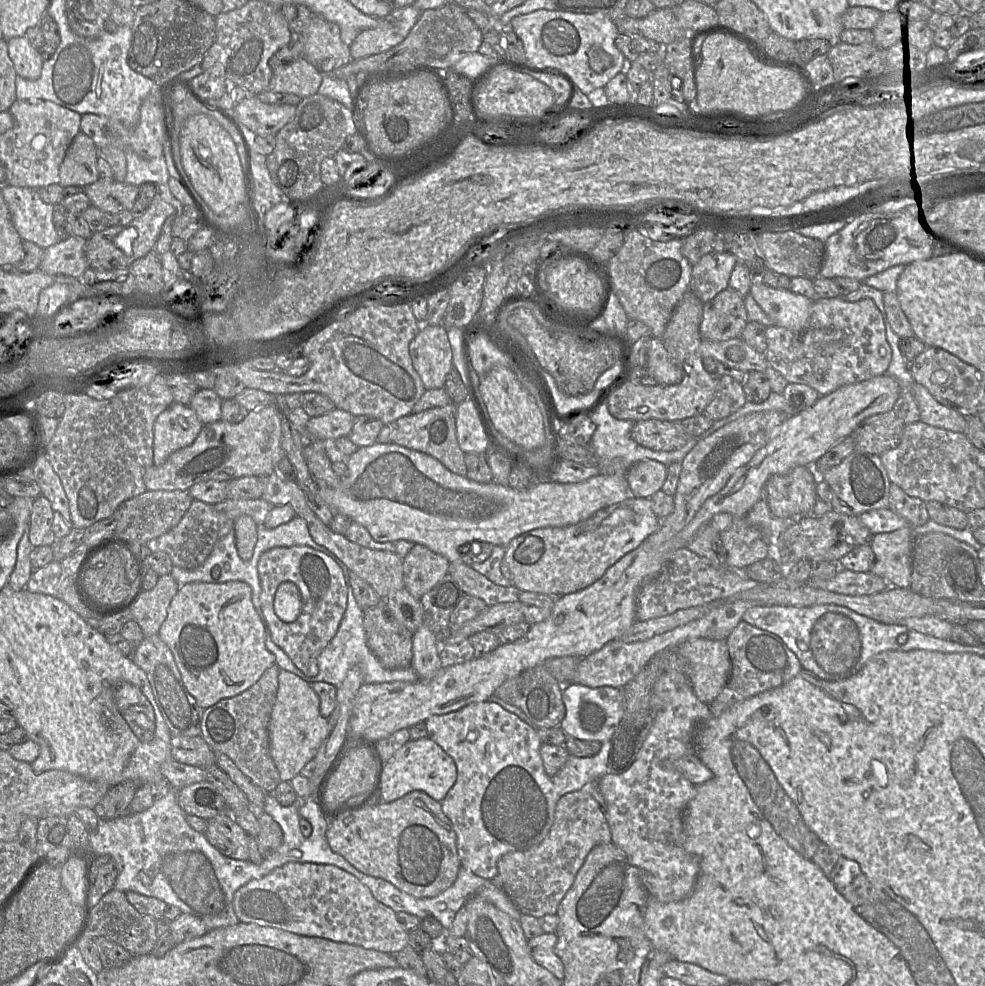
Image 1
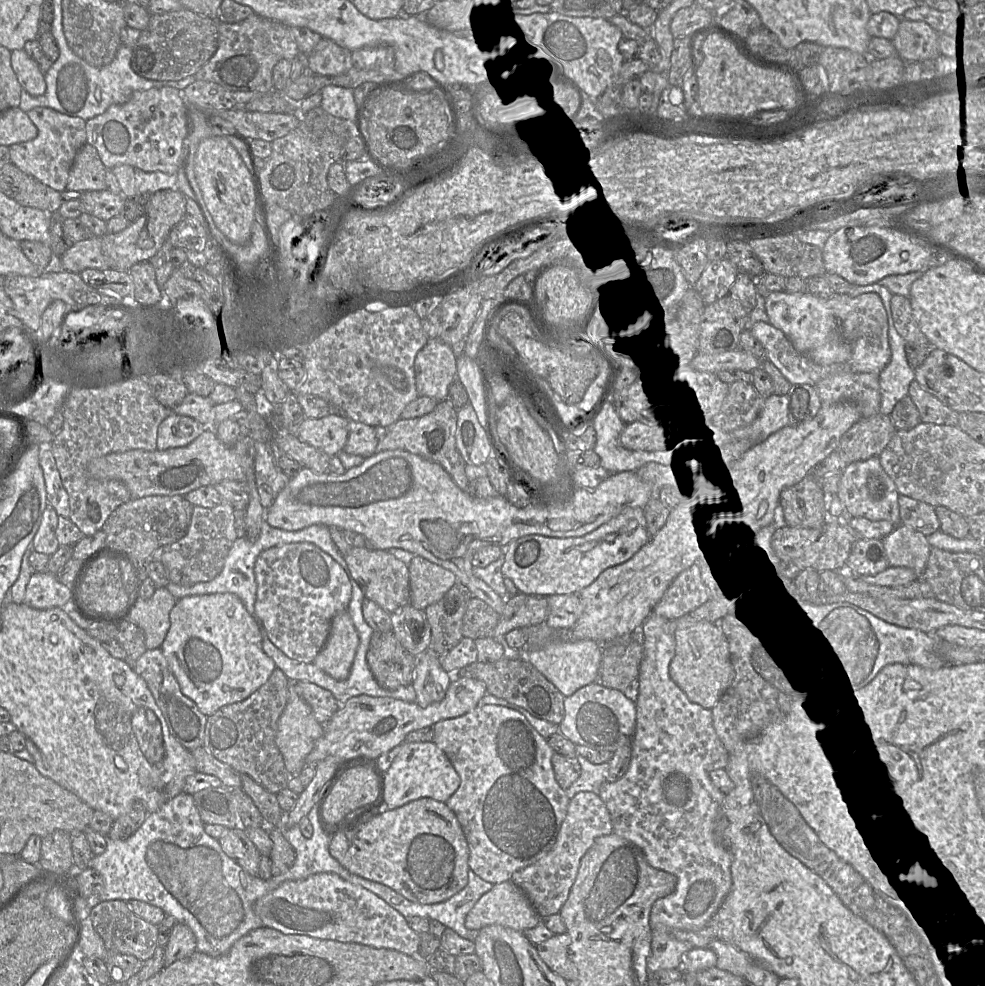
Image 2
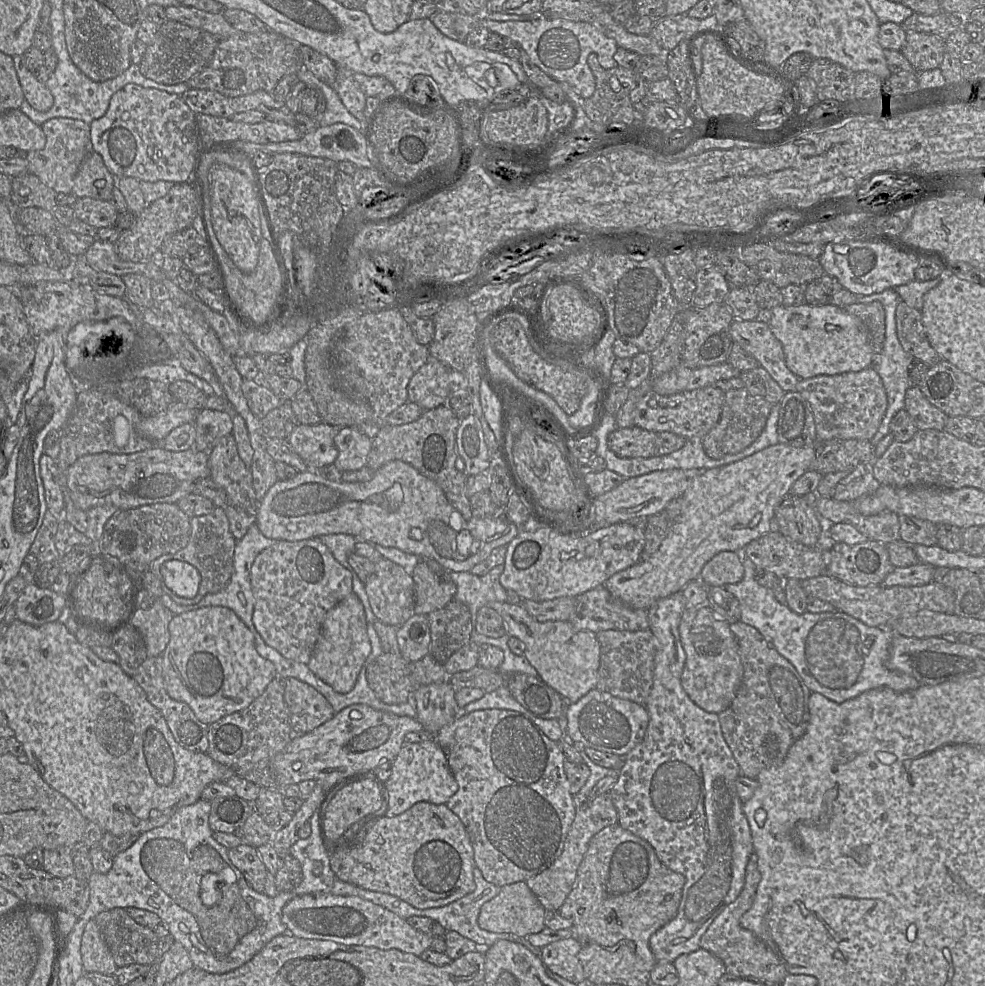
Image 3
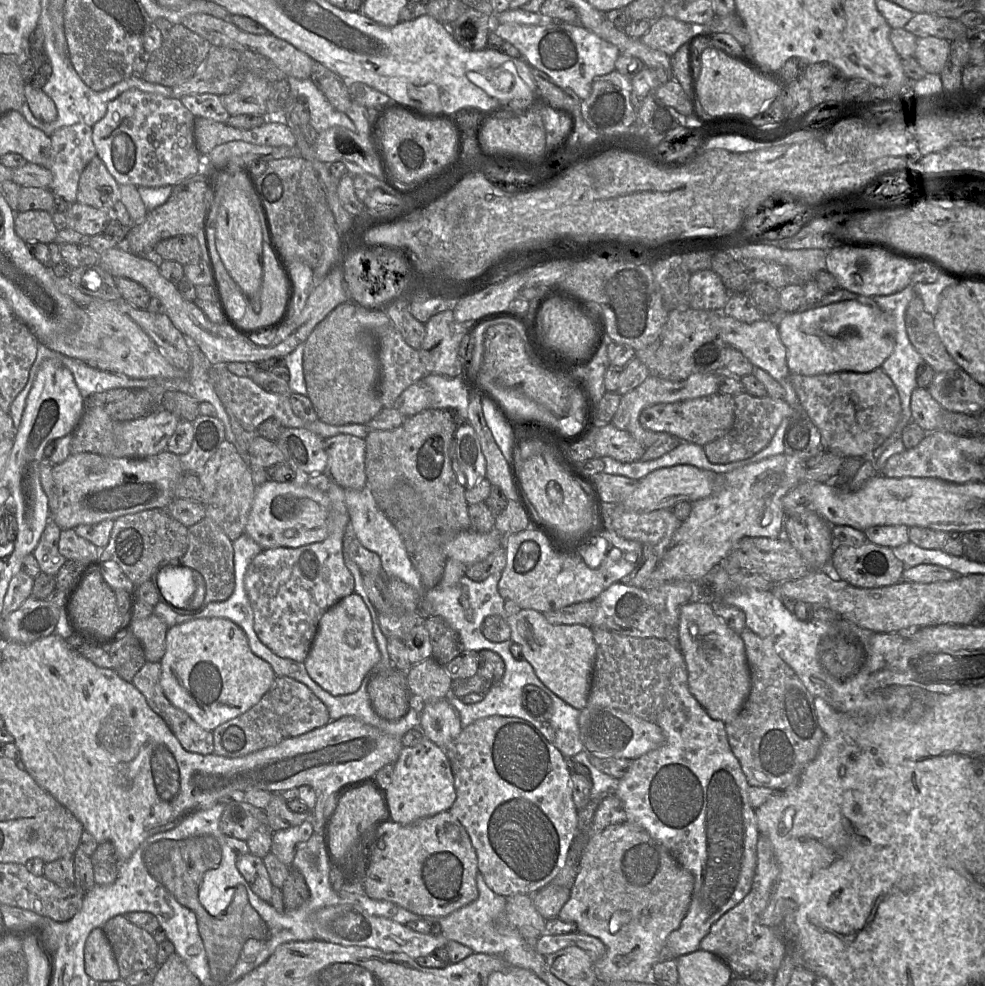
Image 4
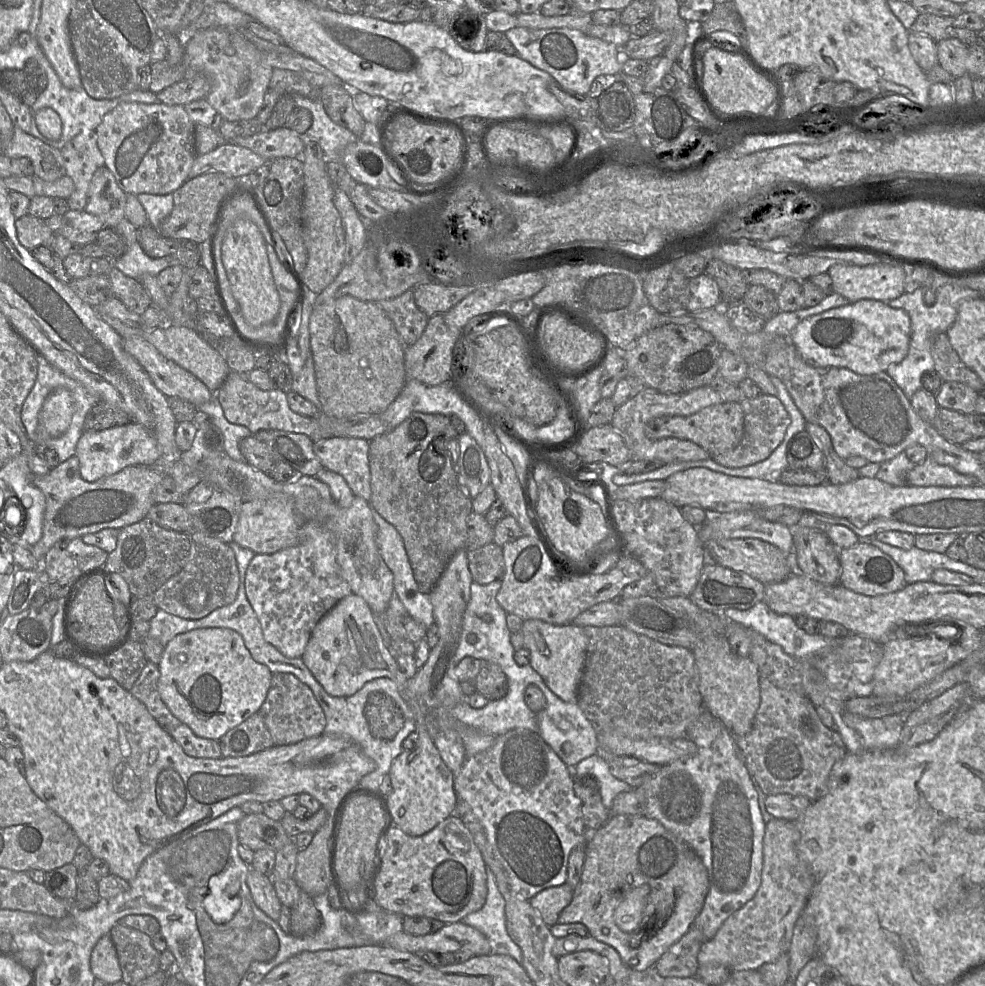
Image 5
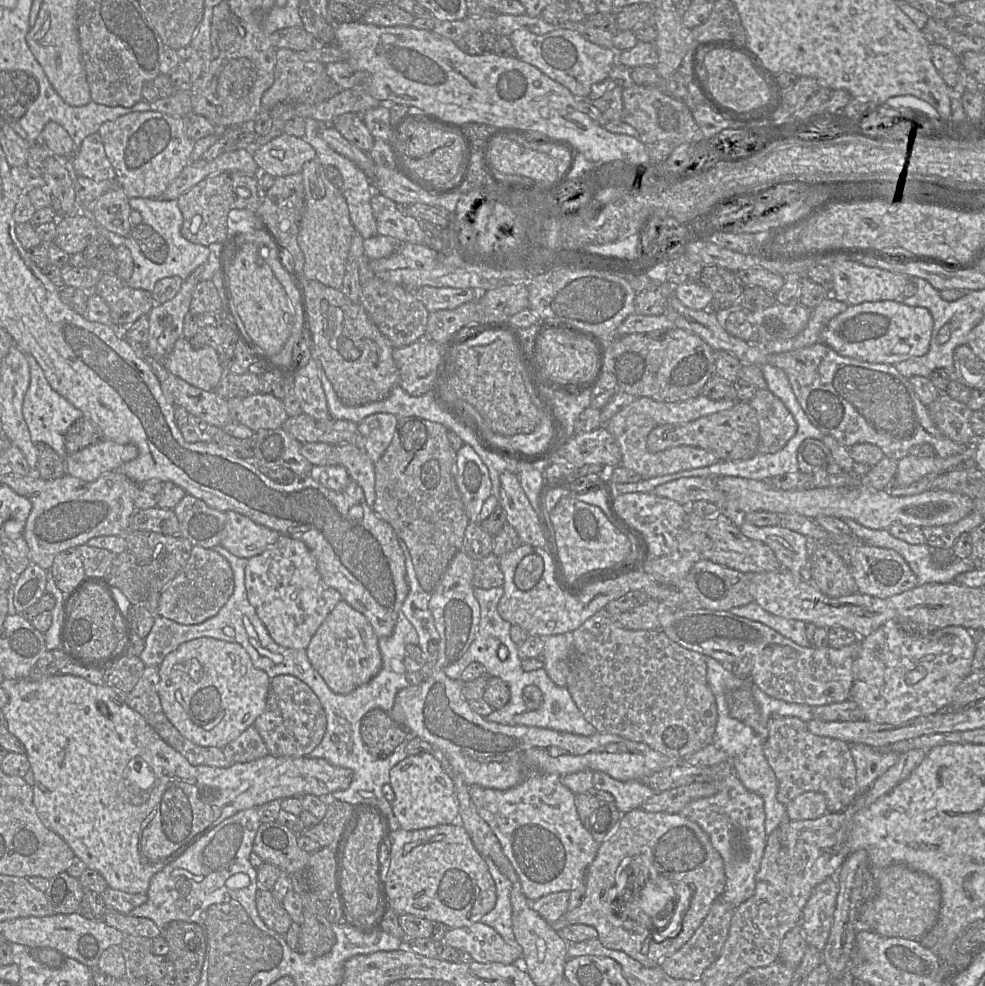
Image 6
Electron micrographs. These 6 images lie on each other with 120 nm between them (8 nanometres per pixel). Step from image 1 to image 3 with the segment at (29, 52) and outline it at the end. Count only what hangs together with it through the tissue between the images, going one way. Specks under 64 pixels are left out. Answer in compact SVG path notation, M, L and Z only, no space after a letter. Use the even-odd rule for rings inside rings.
M22 55L12 57L24 98L37 111L46 112L53 106L54 98L45 84L37 80L24 63Z

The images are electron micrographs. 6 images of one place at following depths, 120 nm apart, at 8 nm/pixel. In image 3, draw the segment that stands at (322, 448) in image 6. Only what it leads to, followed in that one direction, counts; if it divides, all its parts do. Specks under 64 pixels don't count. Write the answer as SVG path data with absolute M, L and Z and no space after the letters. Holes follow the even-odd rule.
M357 427L338 428L334 443L338 456L333 464L340 472L356 471L366 466L372 439Z

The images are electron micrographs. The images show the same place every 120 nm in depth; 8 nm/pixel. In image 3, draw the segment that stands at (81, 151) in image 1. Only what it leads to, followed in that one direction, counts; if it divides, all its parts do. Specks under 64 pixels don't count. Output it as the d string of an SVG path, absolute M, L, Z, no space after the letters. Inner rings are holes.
M91 151L78 169L72 194L77 198L111 201L114 187L116 177L108 170L102 157Z

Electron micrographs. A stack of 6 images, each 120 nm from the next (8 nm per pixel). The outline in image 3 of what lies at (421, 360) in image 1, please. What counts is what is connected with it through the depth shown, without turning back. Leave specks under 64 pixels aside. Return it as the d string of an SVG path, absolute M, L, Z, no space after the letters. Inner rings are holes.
M429 356L427 362L413 375L407 387L408 401L424 411L445 405L449 398L449 369Z

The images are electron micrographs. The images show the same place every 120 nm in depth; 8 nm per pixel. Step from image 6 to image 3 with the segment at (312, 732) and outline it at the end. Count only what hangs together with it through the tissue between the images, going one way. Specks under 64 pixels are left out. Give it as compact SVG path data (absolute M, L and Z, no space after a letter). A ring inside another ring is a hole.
M296 678L284 679L283 683L293 735L308 733L334 716L326 698L309 684Z

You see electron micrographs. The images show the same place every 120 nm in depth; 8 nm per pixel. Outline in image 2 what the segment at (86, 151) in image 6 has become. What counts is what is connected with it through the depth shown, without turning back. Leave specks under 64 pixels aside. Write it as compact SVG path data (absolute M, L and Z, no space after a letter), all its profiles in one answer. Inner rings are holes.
M47 107L33 108L27 115L37 127L38 135L33 140L8 146L10 163L52 189L63 192L66 190L75 156L87 143L86 121Z

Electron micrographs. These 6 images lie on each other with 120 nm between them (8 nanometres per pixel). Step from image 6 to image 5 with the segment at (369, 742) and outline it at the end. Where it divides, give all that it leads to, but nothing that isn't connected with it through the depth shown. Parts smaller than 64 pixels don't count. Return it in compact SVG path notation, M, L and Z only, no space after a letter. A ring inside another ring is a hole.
M378 691L368 695L364 716L371 735L383 741L394 739L405 721L395 702L385 693Z

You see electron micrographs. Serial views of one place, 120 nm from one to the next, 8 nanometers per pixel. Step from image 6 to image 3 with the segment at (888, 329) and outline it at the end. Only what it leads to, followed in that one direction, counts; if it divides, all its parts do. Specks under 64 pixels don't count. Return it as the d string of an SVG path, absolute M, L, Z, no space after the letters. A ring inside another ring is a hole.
M804 302L797 306L781 304L772 308L771 312L770 329L783 346L787 367L799 379L858 372L875 362L876 356L866 324L843 307Z

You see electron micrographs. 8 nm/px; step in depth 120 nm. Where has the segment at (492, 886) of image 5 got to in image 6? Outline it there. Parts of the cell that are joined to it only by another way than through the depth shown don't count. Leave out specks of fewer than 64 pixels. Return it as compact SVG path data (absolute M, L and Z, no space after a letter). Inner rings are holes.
M484 857L484 859L495 882L497 900L494 908L485 914L480 922L492 927L508 945L520 951L522 955L522 949L515 939L512 926L512 905L510 901L512 884L491 858Z

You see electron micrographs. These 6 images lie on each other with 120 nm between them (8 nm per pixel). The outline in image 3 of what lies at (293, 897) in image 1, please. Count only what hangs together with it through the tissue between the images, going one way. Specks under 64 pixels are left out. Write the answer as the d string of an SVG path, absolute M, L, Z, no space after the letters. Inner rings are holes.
M328 893L304 894L292 898L282 910L287 932L300 938L330 940L345 945L363 945L381 950L398 949L416 956L429 949L434 937L411 927L390 910L358 896Z

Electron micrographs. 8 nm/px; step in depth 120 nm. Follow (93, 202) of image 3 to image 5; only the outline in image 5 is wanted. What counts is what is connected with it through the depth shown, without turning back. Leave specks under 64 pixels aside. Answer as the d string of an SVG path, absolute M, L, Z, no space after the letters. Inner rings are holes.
M69 209L62 216L60 234L72 243L84 246L96 241L104 225L101 219L85 210Z

